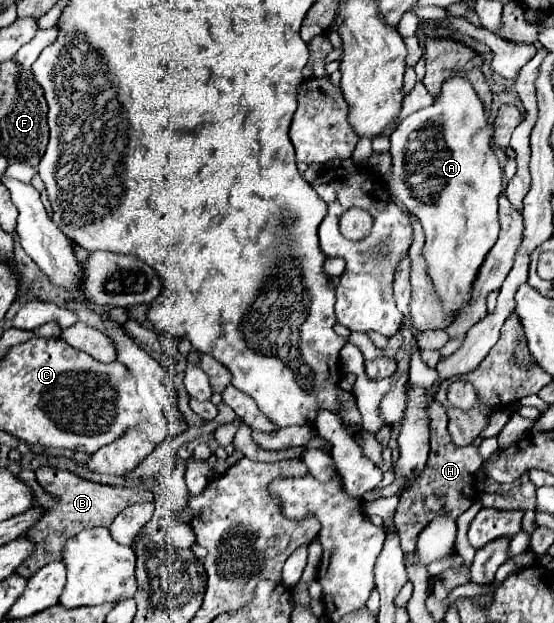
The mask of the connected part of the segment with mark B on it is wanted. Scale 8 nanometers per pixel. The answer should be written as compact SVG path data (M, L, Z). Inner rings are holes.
M52 465L38 467L36 469L36 479L48 493L56 495L60 501L58 501L56 507L44 509L42 519L26 533L36 543L36 551L16 571L18 575L24 575L24 577L32 577L46 563L62 559L62 551L64 551L66 541L70 537L74 537L76 533L80 533L82 527L110 527L110 523L116 519L116 515L122 513L126 507L130 507L134 503L144 503L146 499L154 501L154 493L152 491L126 487L126 485L94 483L94 481L88 481L84 477L74 475L68 469L52 467Z

